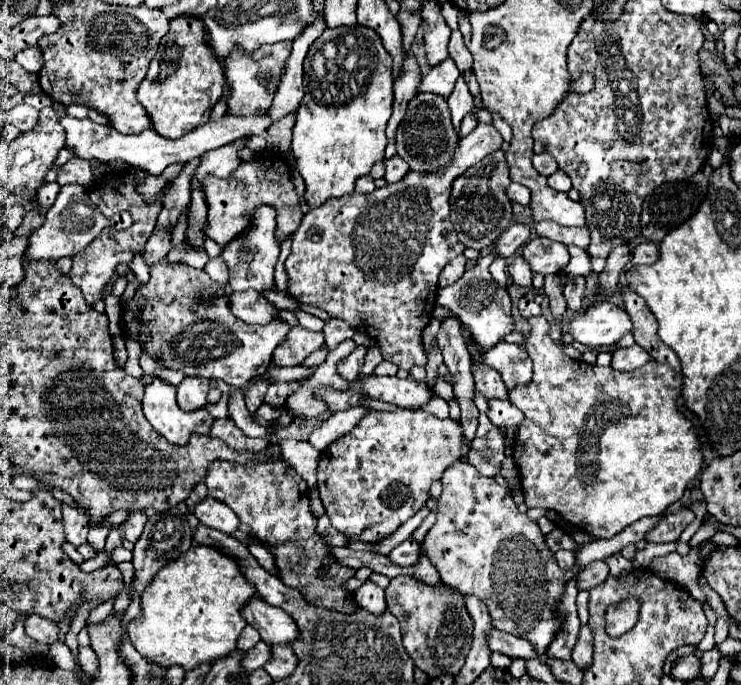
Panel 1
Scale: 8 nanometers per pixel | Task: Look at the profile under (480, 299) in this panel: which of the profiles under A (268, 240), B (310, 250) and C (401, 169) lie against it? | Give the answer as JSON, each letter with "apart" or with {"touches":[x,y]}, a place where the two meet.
{"A":"apart","B":{"touches":[436,296]},"C":"apart"}

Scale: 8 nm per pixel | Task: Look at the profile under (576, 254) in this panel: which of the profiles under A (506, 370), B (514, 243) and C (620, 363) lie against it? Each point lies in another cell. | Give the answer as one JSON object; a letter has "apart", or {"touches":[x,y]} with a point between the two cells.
{"A":"apart","B":"apart","C":"apart"}

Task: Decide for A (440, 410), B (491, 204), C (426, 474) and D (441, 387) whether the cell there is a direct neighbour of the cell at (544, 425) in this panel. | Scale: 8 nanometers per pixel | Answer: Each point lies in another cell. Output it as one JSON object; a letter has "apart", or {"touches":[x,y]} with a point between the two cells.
{"A":"apart","B":"apart","C":"apart","D":"apart"}

